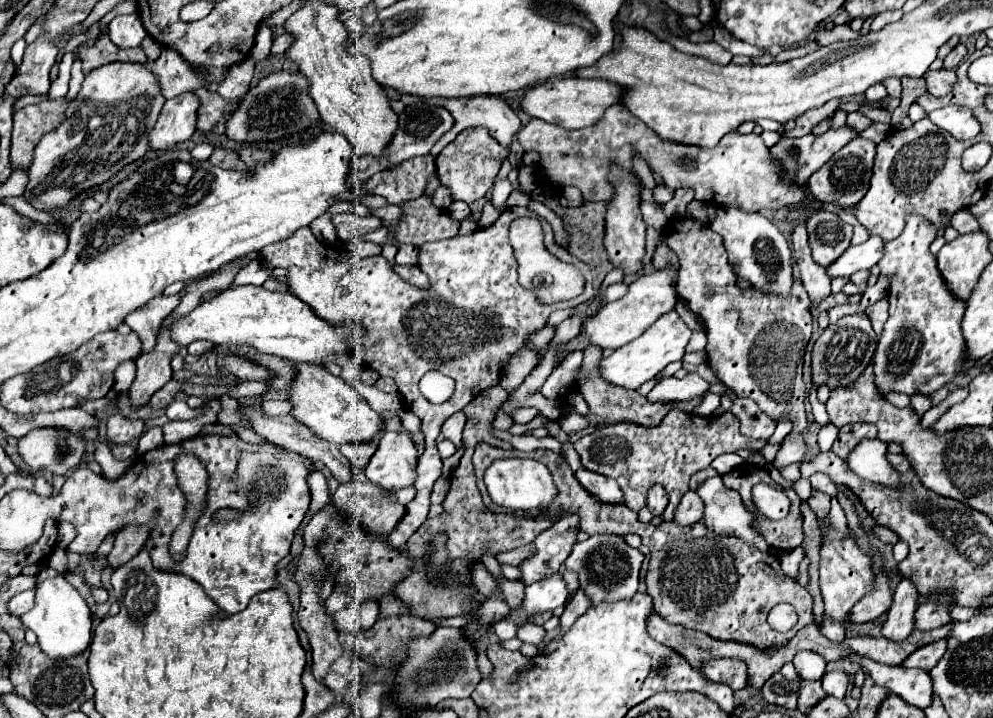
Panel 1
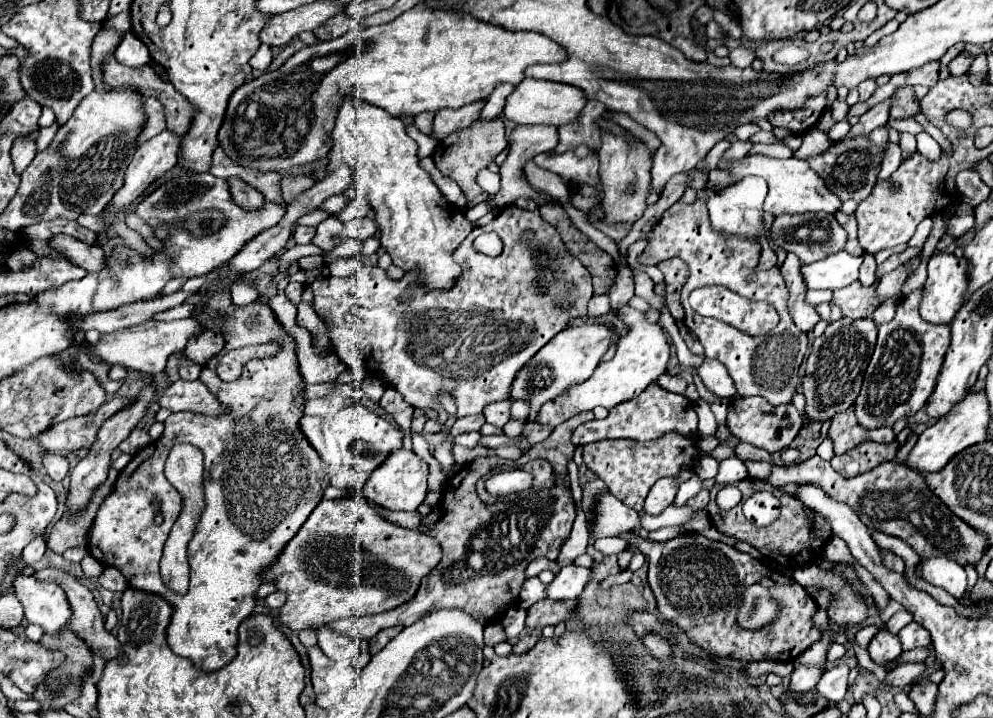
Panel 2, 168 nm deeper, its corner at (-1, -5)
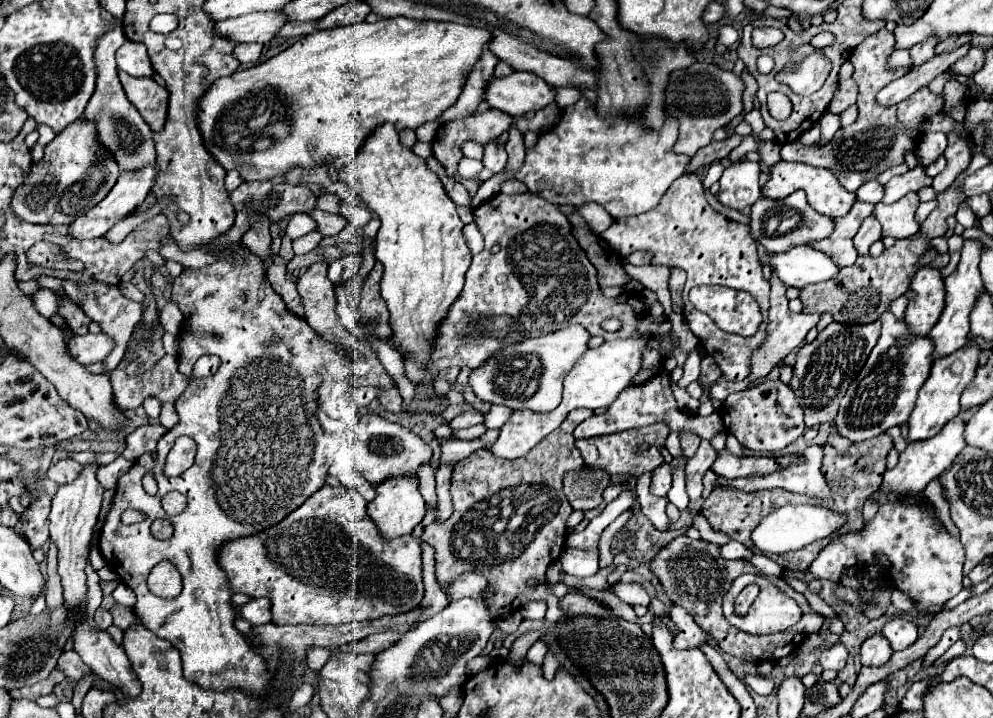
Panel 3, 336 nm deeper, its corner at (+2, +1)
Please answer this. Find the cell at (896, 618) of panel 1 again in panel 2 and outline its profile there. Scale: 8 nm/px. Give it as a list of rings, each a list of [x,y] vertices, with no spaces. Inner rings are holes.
[[[881,629],[869,643],[869,657],[871,661],[879,663],[879,665],[885,665],[885,663],[891,663],[893,659],[897,659],[903,651],[899,647],[899,637],[897,635],[891,635],[889,631]]]

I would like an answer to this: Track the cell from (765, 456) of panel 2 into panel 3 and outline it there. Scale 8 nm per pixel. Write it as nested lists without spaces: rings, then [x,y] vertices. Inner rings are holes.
[[[658,373],[658,375],[654,375],[652,379],[648,379],[640,385],[630,385],[628,389],[624,389],[620,393],[620,397],[608,407],[608,411],[604,415],[592,415],[592,417],[584,419],[574,429],[574,437],[584,439],[584,437],[596,437],[596,435],[610,435],[610,433],[620,433],[620,431],[628,431],[628,429],[646,427],[646,425],[652,425],[652,423],[666,423],[670,427],[666,447],[668,447],[672,457],[682,455],[682,451],[680,451],[680,433],[684,433],[684,431],[696,433],[698,437],[706,437],[708,441],[712,437],[724,433],[724,425],[720,421],[718,411],[714,411],[708,417],[702,417],[702,415],[692,415],[692,413],[684,413],[682,409],[678,409],[678,403],[672,395],[672,389],[670,389],[670,377]]]

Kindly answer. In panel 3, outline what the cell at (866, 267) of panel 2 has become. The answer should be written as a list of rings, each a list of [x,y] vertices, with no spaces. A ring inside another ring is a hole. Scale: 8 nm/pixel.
[[[868,217],[868,219],[860,225],[860,229],[858,229],[856,237],[854,237],[854,245],[856,245],[858,255],[860,255],[860,257],[866,257],[866,255],[868,255],[868,247],[870,247],[874,241],[878,241],[878,239],[880,239],[880,223],[878,223],[874,217]]]

